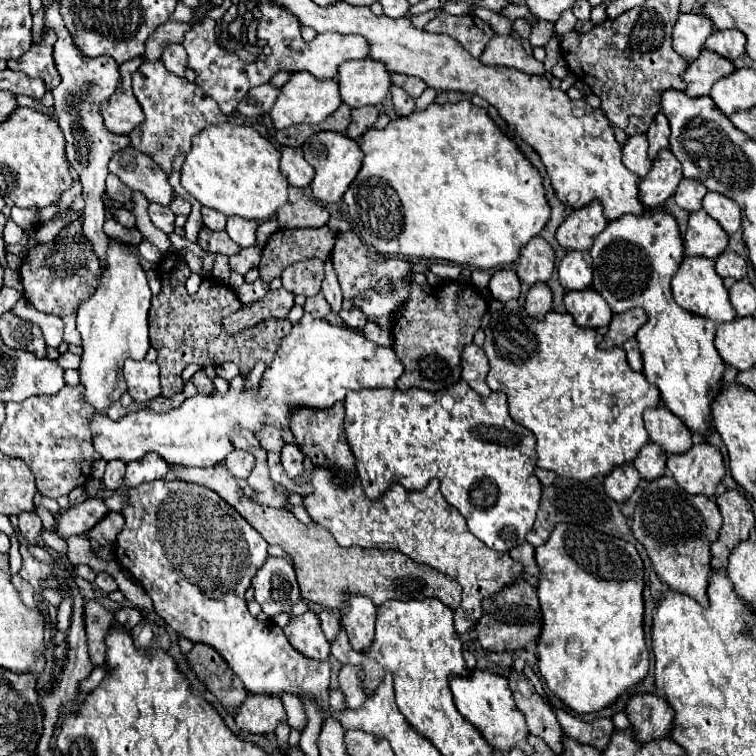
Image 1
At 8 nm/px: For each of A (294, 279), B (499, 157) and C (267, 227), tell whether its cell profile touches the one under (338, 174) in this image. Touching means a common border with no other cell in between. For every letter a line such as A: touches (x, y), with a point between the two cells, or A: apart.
A: apart
B: touches (358, 170)
C: apart

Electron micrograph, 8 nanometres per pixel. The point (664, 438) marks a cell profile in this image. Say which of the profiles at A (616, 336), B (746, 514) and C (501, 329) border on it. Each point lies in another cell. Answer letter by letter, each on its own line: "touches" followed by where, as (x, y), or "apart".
A: apart
B: apart
C: touches (643, 421)

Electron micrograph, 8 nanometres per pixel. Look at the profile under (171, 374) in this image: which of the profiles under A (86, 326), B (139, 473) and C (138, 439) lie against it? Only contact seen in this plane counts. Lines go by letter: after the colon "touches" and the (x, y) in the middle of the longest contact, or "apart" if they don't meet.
A: touches (147, 321)
B: apart
C: touches (279, 344)

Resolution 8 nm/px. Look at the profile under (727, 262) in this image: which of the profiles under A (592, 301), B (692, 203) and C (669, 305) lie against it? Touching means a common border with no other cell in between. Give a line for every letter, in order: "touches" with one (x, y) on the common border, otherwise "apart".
A: apart
B: apart
C: apart

